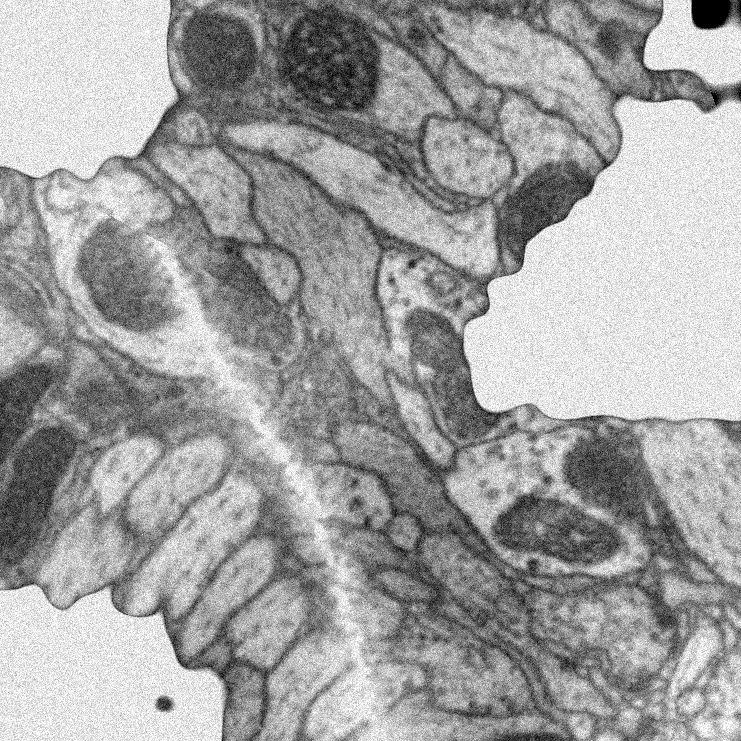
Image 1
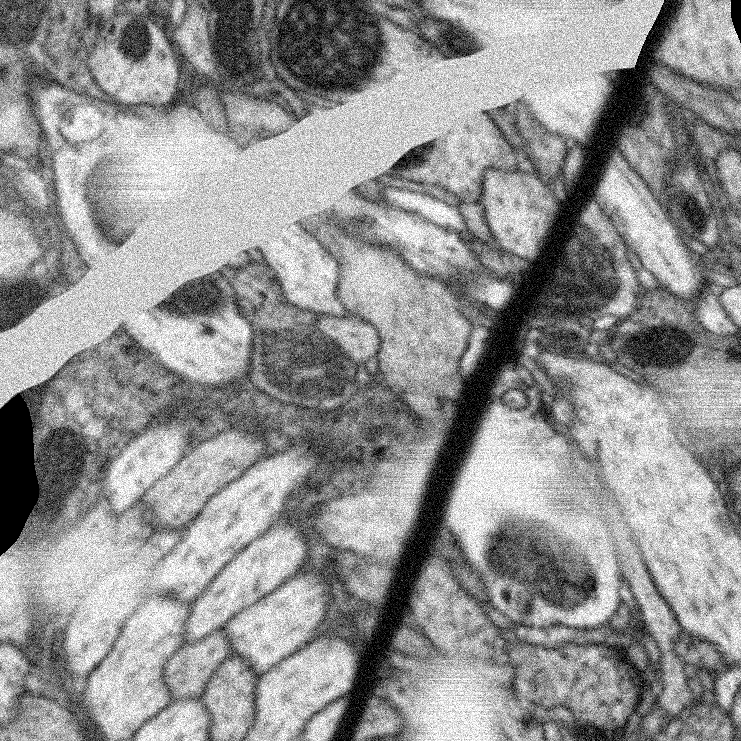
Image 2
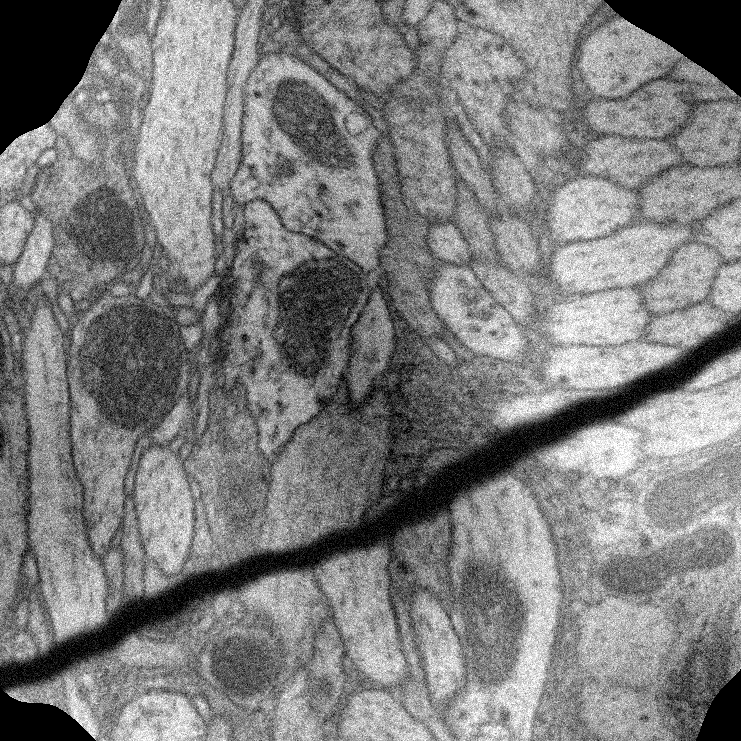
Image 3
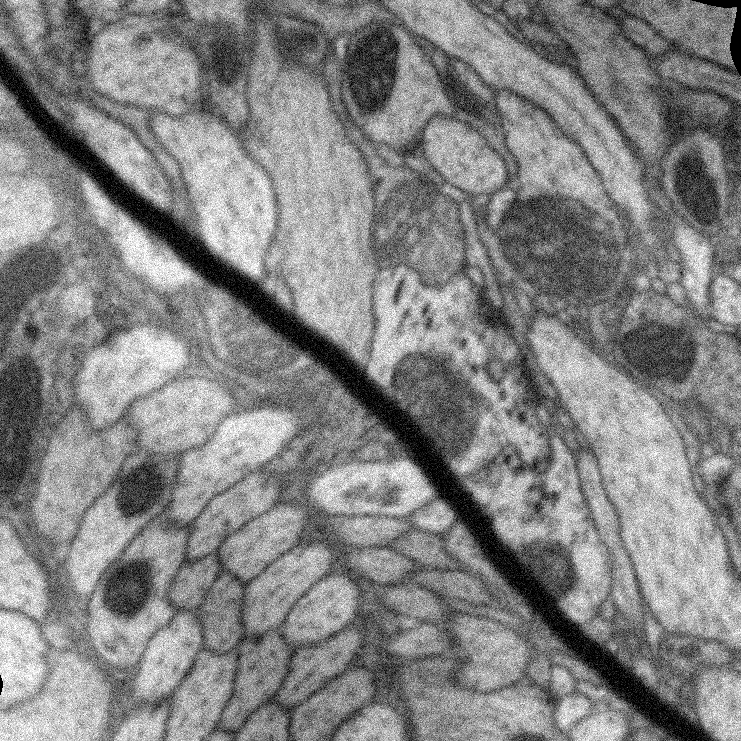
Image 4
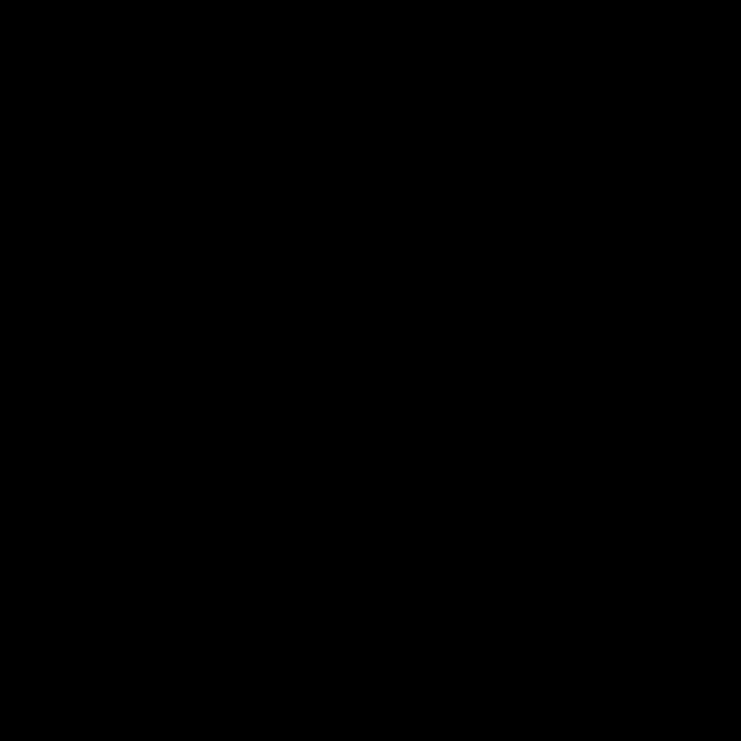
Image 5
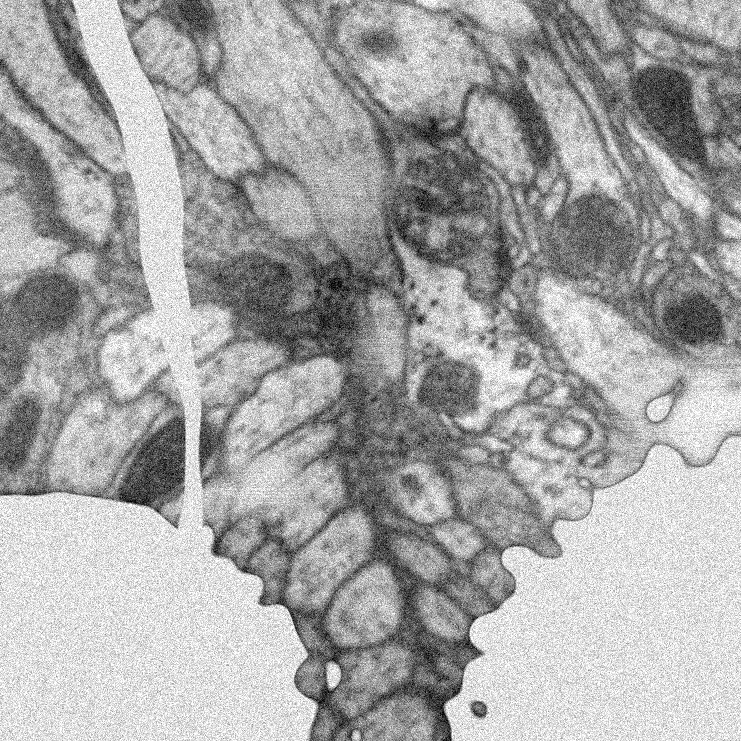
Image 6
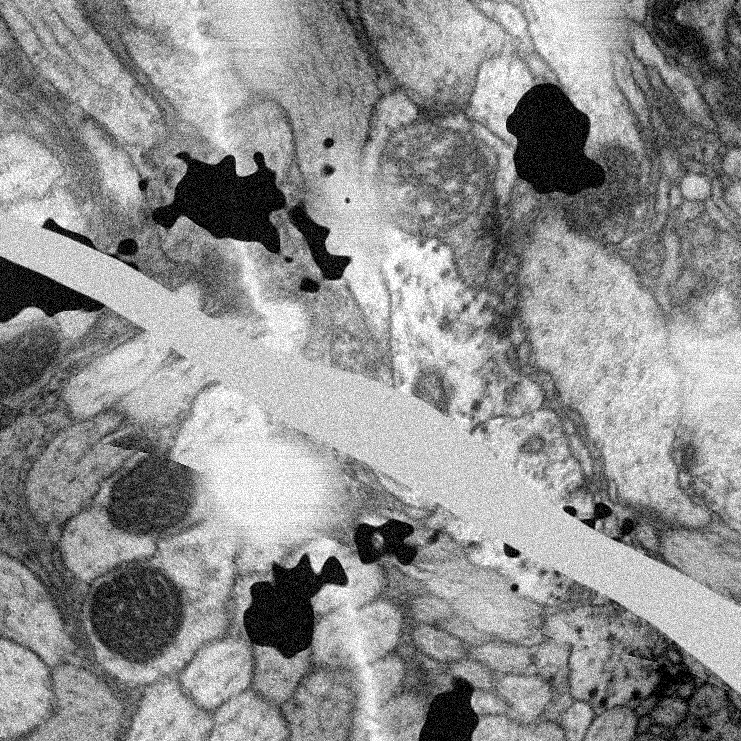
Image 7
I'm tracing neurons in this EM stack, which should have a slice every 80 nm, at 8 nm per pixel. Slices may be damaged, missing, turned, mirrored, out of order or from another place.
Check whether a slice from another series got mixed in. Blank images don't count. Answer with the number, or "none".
none

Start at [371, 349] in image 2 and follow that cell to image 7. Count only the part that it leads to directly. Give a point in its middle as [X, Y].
[261, 140]

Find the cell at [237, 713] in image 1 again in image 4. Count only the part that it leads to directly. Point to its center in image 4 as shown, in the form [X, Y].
[224, 628]

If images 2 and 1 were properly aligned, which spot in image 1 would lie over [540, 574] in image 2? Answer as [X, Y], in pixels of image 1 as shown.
[565, 541]

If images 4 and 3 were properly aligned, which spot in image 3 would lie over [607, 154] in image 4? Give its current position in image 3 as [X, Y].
[56, 443]

